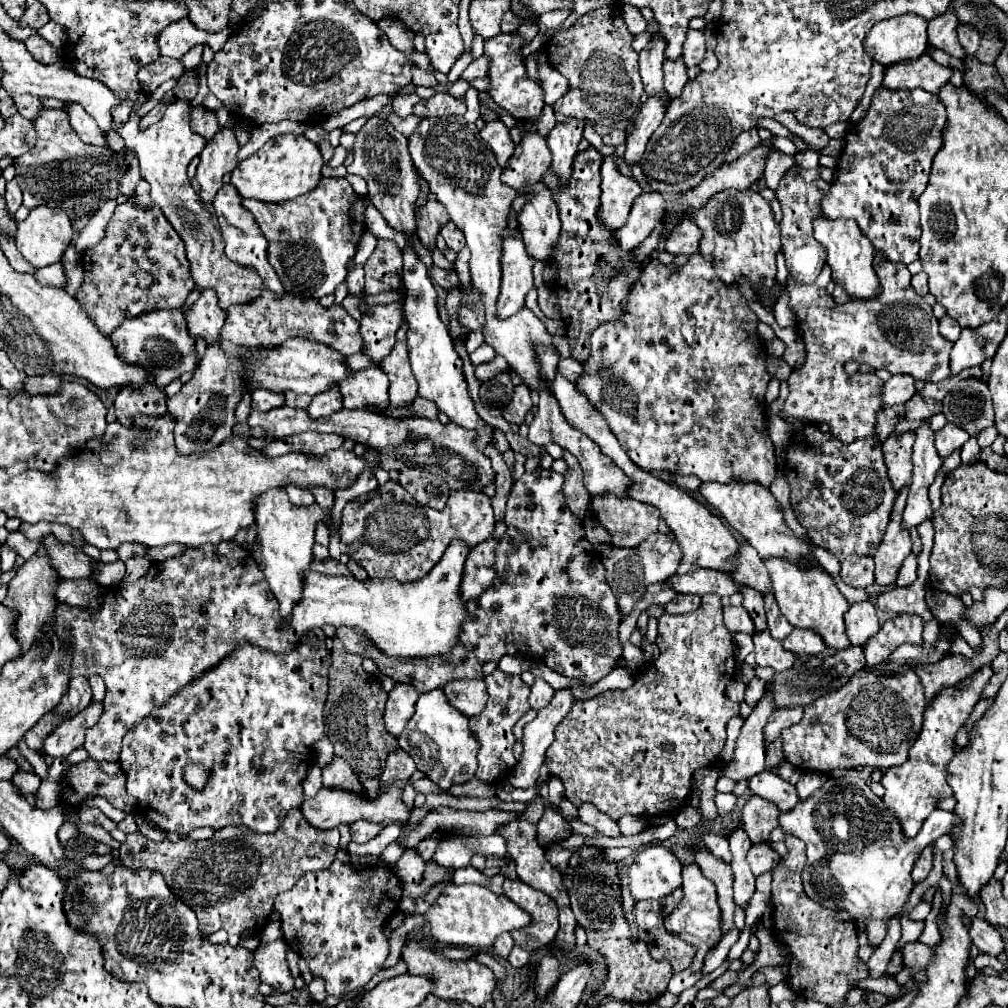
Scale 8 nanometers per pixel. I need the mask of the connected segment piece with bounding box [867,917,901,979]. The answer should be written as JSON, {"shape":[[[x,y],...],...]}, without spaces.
{"shape":[[[893,917],[889,921],[889,929],[887,929],[887,937],[883,939],[883,943],[873,951],[867,969],[869,969],[869,977],[881,977],[887,969],[887,963],[893,955],[893,951],[897,949],[897,943],[901,939],[901,925],[899,925],[899,917]]]}

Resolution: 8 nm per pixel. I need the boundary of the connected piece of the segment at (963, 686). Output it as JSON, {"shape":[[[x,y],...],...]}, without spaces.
{"shape":[[[987,663],[981,669],[977,669],[971,677],[965,677],[959,685],[945,687],[943,691],[939,691],[927,703],[921,733],[919,733],[917,741],[913,743],[907,761],[903,765],[891,767],[883,773],[883,779],[881,779],[881,785],[885,787],[883,801],[889,809],[895,811],[907,837],[915,837],[919,833],[923,821],[927,819],[927,815],[937,809],[937,803],[941,799],[953,795],[951,787],[947,785],[947,775],[949,775],[947,765],[955,757],[953,737],[955,737],[957,729],[963,727],[963,723],[967,721],[975,703],[979,701],[979,695],[983,691],[983,687],[987,685],[987,679],[991,677],[991,671],[993,671],[991,663]]]}

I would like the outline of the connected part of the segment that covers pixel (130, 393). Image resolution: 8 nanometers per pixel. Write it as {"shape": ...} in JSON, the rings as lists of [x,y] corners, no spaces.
{"shape":[[[155,383],[145,385],[139,391],[133,389],[123,389],[119,391],[115,399],[115,411],[117,411],[117,421],[123,425],[131,425],[135,415],[151,415],[151,417],[161,417],[167,413],[165,405],[165,393],[155,387]]]}

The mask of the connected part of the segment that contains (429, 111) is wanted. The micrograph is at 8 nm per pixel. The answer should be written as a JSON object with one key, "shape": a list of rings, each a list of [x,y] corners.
{"shape":[[[449,93],[433,95],[431,99],[419,101],[413,107],[413,115],[419,117],[443,117],[443,115],[463,115],[463,113],[465,113],[465,103],[451,97]]]}

